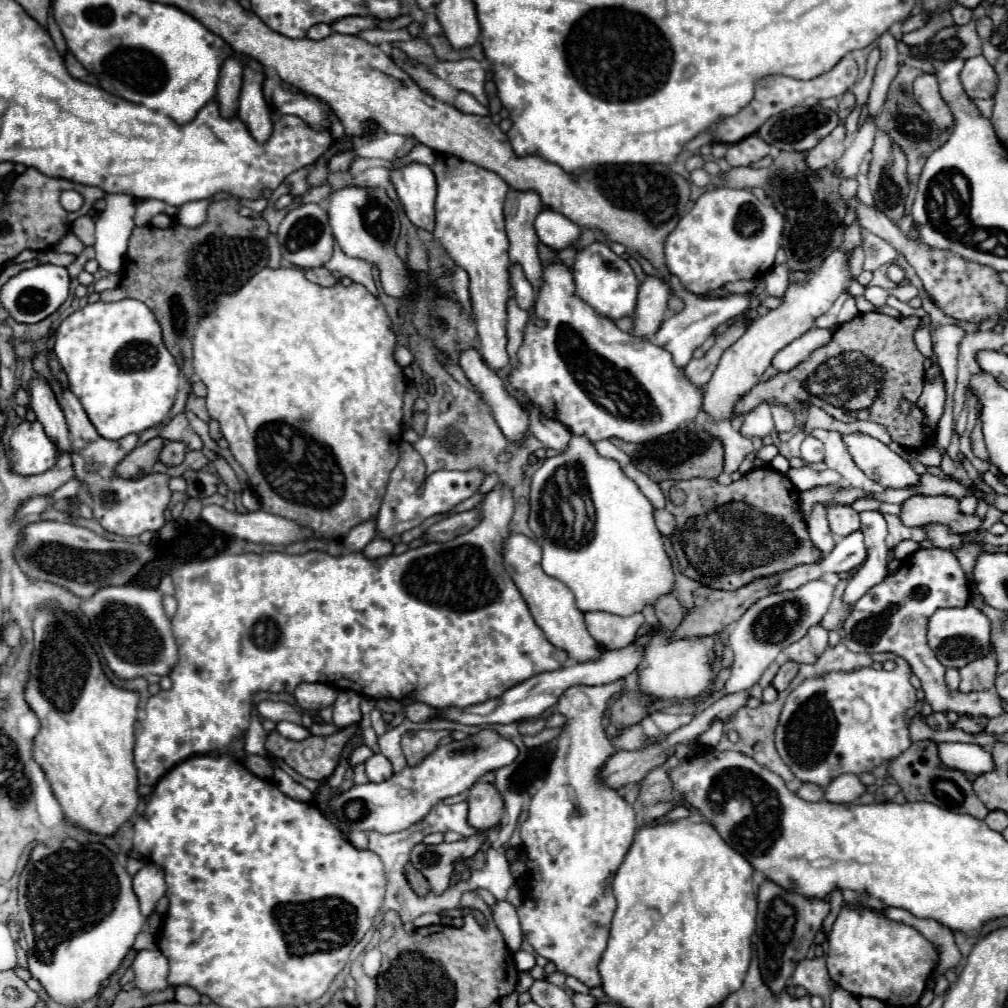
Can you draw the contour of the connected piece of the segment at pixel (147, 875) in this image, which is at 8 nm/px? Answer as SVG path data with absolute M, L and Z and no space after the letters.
M148 862L146 866L142 866L138 870L138 874L134 876L134 890L136 890L136 896L140 900L140 906L142 906L142 914L148 916L154 912L156 908L156 902L164 896L166 892L166 882L164 882L164 870L154 864L154 862Z

